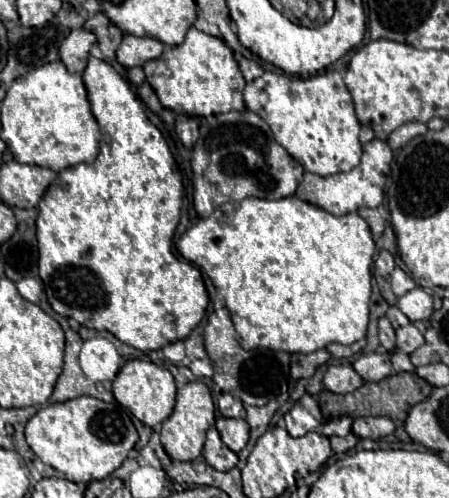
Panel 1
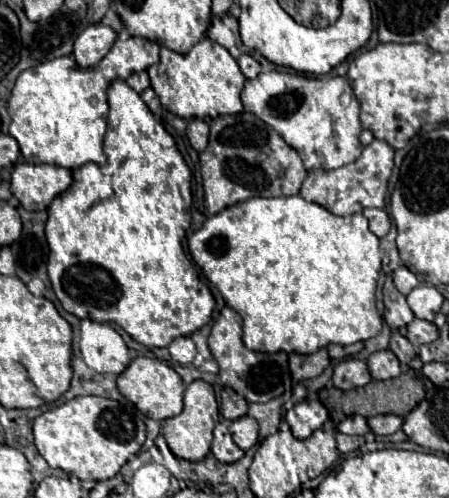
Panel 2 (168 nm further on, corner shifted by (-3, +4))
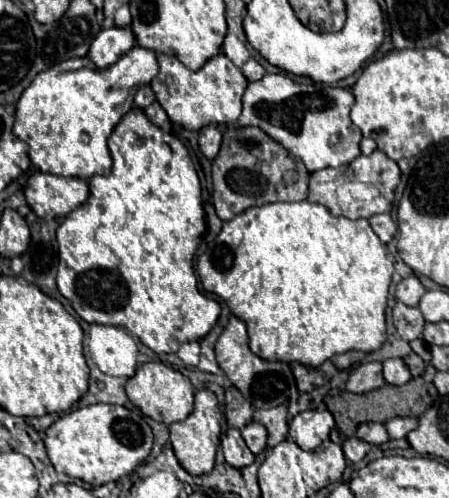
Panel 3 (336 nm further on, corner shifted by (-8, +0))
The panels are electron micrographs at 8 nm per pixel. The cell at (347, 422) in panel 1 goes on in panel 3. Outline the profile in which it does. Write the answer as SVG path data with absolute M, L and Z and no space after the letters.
M360 423L356 437L372 445L382 445L384 441L388 441L388 433L380 423Z

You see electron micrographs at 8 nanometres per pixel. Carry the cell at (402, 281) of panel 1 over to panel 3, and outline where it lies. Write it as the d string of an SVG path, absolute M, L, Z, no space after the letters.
M408 275L408 277L404 277L398 285L396 285L396 297L402 301L402 303L406 303L406 305L410 305L410 307L416 307L418 305L418 301L420 301L420 297L424 295L424 285L418 281L418 277L416 275Z

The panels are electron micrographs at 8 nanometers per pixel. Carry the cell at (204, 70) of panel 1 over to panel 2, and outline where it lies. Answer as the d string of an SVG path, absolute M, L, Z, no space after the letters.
M203 39L187 55L161 47L161 61L149 67L147 73L153 91L161 99L161 105L183 119L215 119L217 115L235 115L243 111L239 95L245 85L245 75L241 73L237 61L229 55L229 51L217 41Z

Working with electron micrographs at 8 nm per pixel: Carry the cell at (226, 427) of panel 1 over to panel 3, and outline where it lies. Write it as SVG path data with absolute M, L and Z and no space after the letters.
M252 421L252 423L248 423L248 425L242 429L242 437L244 437L248 449L250 449L254 455L258 455L258 453L266 447L266 437L268 437L268 433L266 433L264 425Z

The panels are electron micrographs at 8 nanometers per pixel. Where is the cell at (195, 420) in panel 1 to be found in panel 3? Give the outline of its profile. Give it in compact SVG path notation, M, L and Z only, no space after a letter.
M202 389L202 391L196 391L194 411L184 421L170 425L170 443L174 447L174 453L180 461L180 465L190 475L204 475L204 473L212 471L214 459L216 459L216 449L220 445L220 421L222 418L223 413L218 407L216 395L208 389Z

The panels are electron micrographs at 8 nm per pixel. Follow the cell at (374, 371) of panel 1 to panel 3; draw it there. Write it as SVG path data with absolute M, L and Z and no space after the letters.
M386 359L384 363L384 381L390 385L404 385L410 381L410 371L402 359Z

